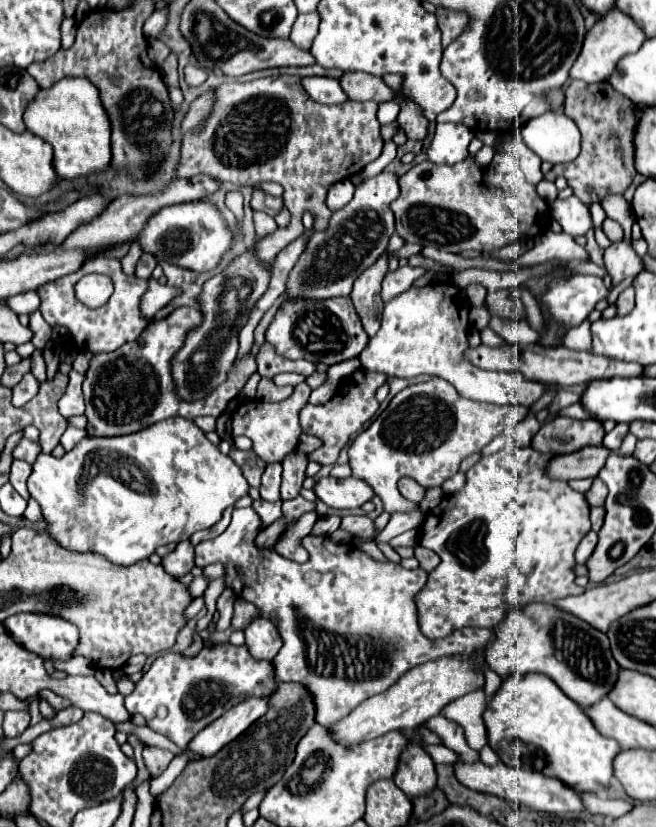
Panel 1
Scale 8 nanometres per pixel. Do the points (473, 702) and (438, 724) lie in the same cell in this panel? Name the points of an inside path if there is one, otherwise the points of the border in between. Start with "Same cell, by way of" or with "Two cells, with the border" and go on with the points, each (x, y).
Two cells, with the border (441, 714), (461, 725), (464, 728), (468, 745), (479, 752)

